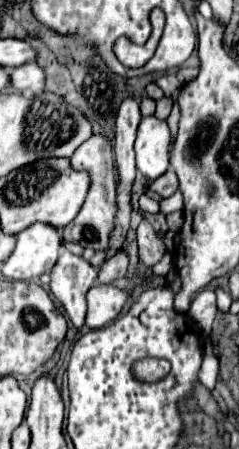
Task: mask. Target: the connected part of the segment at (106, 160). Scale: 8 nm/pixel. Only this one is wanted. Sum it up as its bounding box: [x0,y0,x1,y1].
[64,134,118,250]

